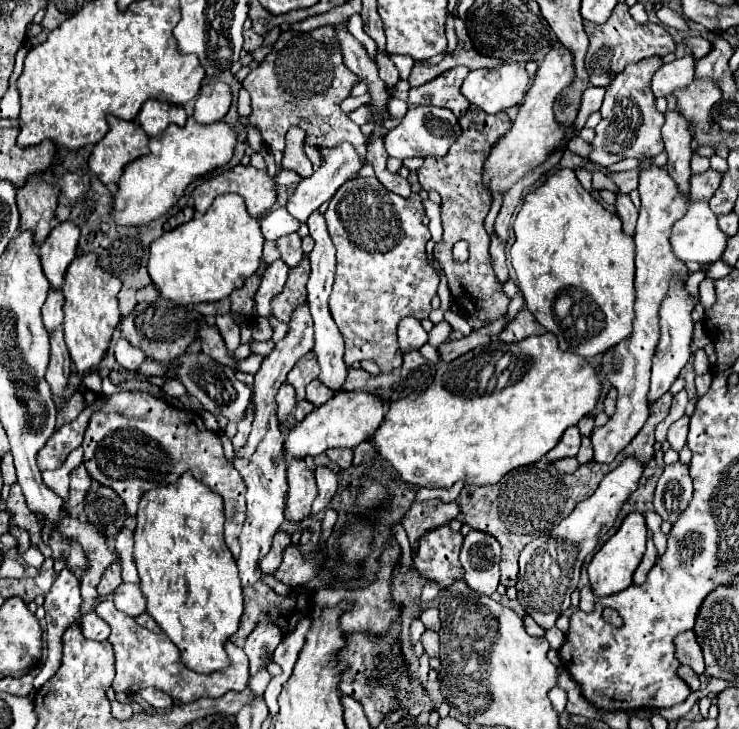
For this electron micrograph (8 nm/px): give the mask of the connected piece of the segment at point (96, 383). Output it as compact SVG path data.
M90 372L90 374L84 378L84 386L86 386L88 390L94 390L98 396L104 396L100 382L102 382L102 378L100 378L98 372Z

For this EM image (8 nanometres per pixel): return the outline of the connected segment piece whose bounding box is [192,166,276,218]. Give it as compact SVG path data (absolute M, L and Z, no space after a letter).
M234 166L194 188L194 210L198 214L206 214L216 196L230 192L244 198L246 208L254 218L262 218L276 200L274 180L268 176L268 172L256 170L254 166Z

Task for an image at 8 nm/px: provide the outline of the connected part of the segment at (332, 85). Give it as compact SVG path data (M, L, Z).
M332 24L306 34L286 30L272 46L272 52L242 82L252 96L252 114L248 122L260 128L264 144L272 152L284 152L288 128L300 126L306 132L304 154L310 158L314 170L322 164L322 148L334 148L342 142L350 142L364 158L366 136L360 126L340 110L340 102L350 96L350 88L356 82L358 76L346 70L342 50L338 50L336 28Z

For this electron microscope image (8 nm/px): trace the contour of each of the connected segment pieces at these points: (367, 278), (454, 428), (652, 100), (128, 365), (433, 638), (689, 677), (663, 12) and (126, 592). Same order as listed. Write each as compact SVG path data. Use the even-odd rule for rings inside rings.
M352 178L328 202L324 218L328 224L330 238L336 246L336 278L330 296L330 312L344 336L344 362L348 366L352 366L352 362L356 360L372 360L384 374L388 374L390 370L398 370L398 366L402 366L402 352L396 340L398 322L406 316L418 320L426 320L430 316L430 302L438 294L440 278L426 258L426 244L432 236L428 226L422 224L424 216L426 210L420 194L402 198L386 190L378 182L378 178Z
M546 332L542 336L530 336L522 342L516 342L516 344L502 344L502 342L494 342L494 386L482 386L480 382L480 348L448 362L448 364L440 364L438 368L438 376L436 380L428 386L428 390L424 390L422 394L418 396L408 396L408 398L400 398L398 402L392 402L388 412L386 412L386 418L384 422L380 424L380 428L376 430L374 438L372 438L372 444L374 448L380 452L380 456L384 460L388 460L396 470L398 474L402 476L404 482L410 482L410 484L418 484L418 486L426 486L426 488L450 488L454 482L458 480L464 480L468 484L476 484L476 486L486 486L486 484L496 484L504 474L508 474L510 470L518 468L518 466L526 466L526 464L534 464L536 460L540 460L546 452L550 452L562 438L564 430L568 426L574 426L578 424L578 420L586 414L590 414L598 402L598 396L600 396L600 378L598 374L594 372L592 366L588 366L588 362L574 354L574 352L564 352L558 348L558 338L554 338L554 334ZM508 354L510 356L510 364L508 366L498 366L498 358Z
M652 56L638 64L626 66L626 70L618 74L614 82L606 88L604 104L600 108L602 122L594 128L596 138L592 142L594 150L590 154L590 160L594 164L610 166L624 158L642 158L644 154L656 156L664 150L660 134L664 116L656 110L656 96L650 90L650 78L654 76L654 70L658 70L662 64L664 62L658 56Z
M120 338L120 340L116 342L114 352L116 352L118 364L120 364L122 368L126 368L126 370L138 370L140 364L146 360L146 354L144 354L142 350L130 346L130 344L126 342L126 338Z
M426 630L426 632L422 634L422 646L424 646L424 650L426 650L426 654L428 654L430 658L438 658L438 648L440 648L440 644L438 644L438 634L436 634L436 632Z
M682 666L680 670L678 670L678 674L682 676L682 680L690 686L690 690L692 692L696 692L698 688L700 688L700 676L690 668L690 666Z
M660 8L660 10L656 12L656 16L658 16L658 20L660 20L664 26L672 26L672 28L676 28L676 30L688 30L686 20L684 20L678 12L674 12L674 10L670 10L670 8Z
M122 582L118 586L118 590L114 590L114 594L112 594L112 602L118 610L122 610L128 616L138 616L138 614L146 612L146 598L138 584Z

